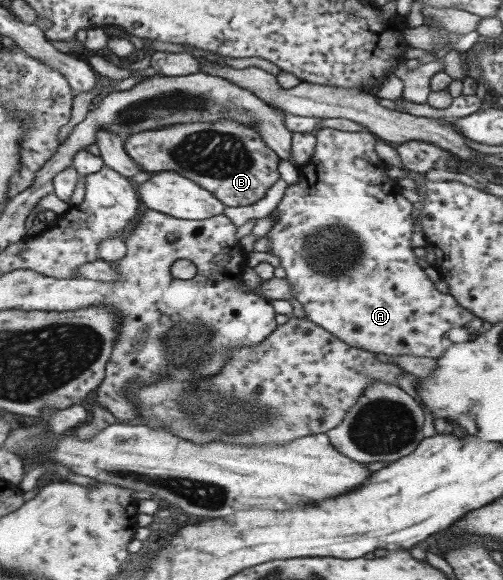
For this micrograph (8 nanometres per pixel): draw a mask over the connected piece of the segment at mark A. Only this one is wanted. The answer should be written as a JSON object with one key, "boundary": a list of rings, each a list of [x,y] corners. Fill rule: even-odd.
{"boundary":[[[318,128],[314,132],[318,139],[315,153],[306,164],[299,167],[302,177],[297,184],[290,185],[287,188],[283,201],[273,213],[274,225],[267,233],[271,243],[269,252],[280,260],[280,266],[286,272],[286,278],[291,284],[294,297],[302,304],[305,317],[314,321],[317,325],[323,326],[337,337],[342,338],[349,345],[370,352],[384,353],[391,356],[432,357],[436,360],[443,357],[448,347],[445,347],[445,343],[441,343],[441,337],[445,337],[455,327],[465,327],[471,319],[475,319],[475,314],[471,313],[468,308],[463,307],[458,302],[458,298],[451,293],[441,293],[435,287],[435,282],[423,271],[424,268],[417,263],[417,255],[415,255],[413,245],[411,245],[411,237],[419,228],[418,217],[413,215],[415,205],[407,197],[403,197],[401,189],[395,189],[395,180],[385,173],[389,166],[375,151],[377,138],[379,137],[370,131],[350,132],[347,130]]]}

